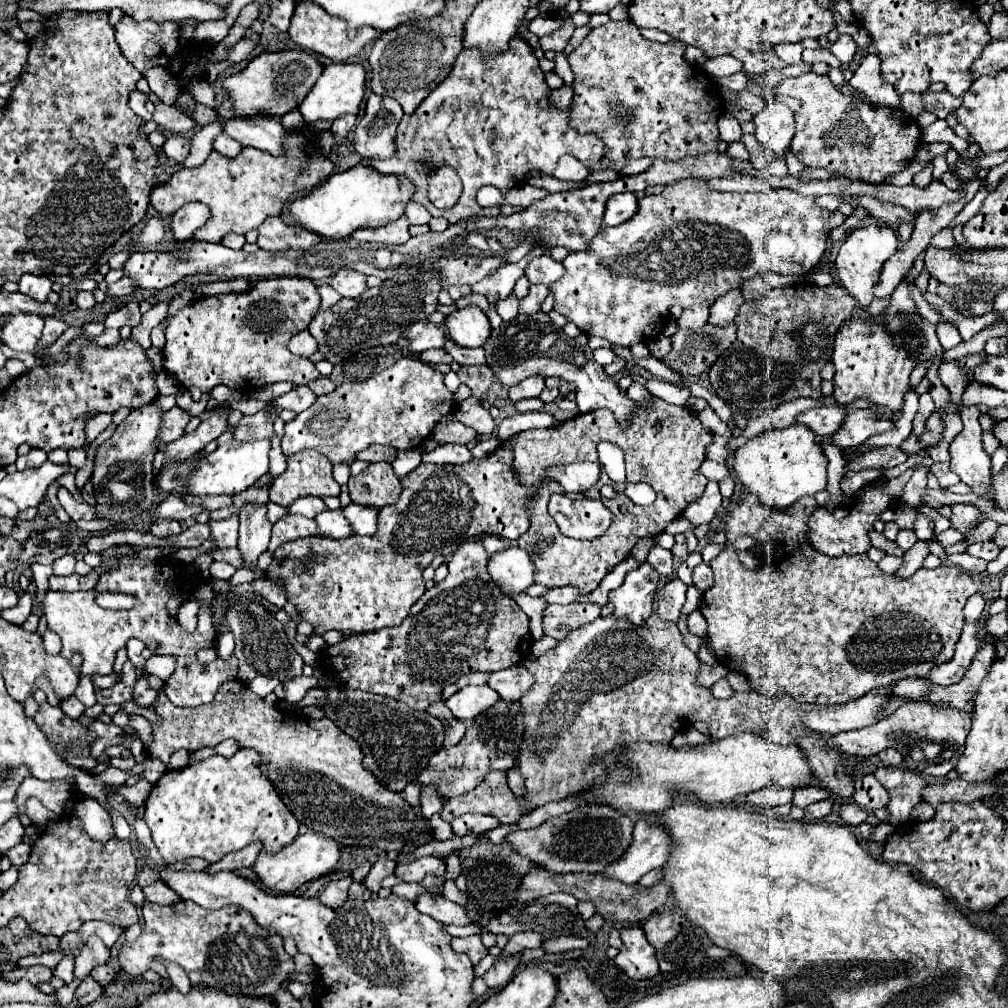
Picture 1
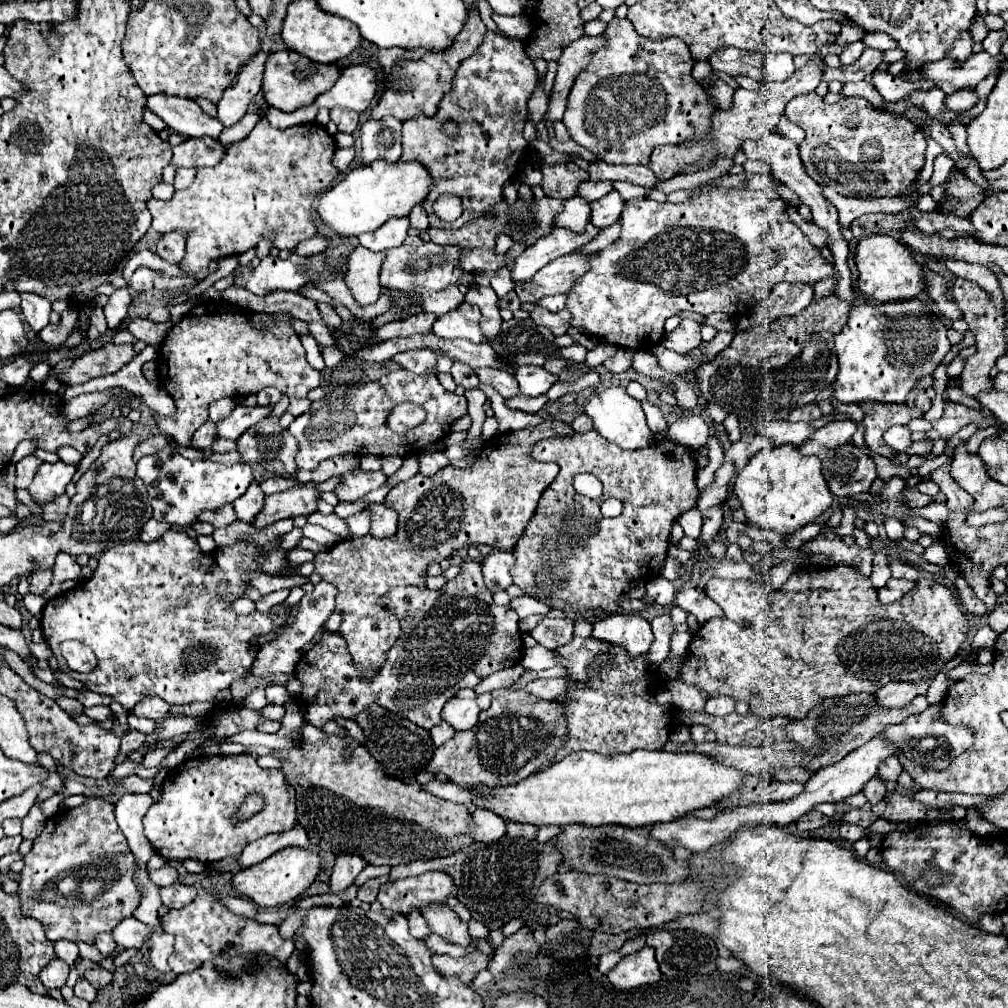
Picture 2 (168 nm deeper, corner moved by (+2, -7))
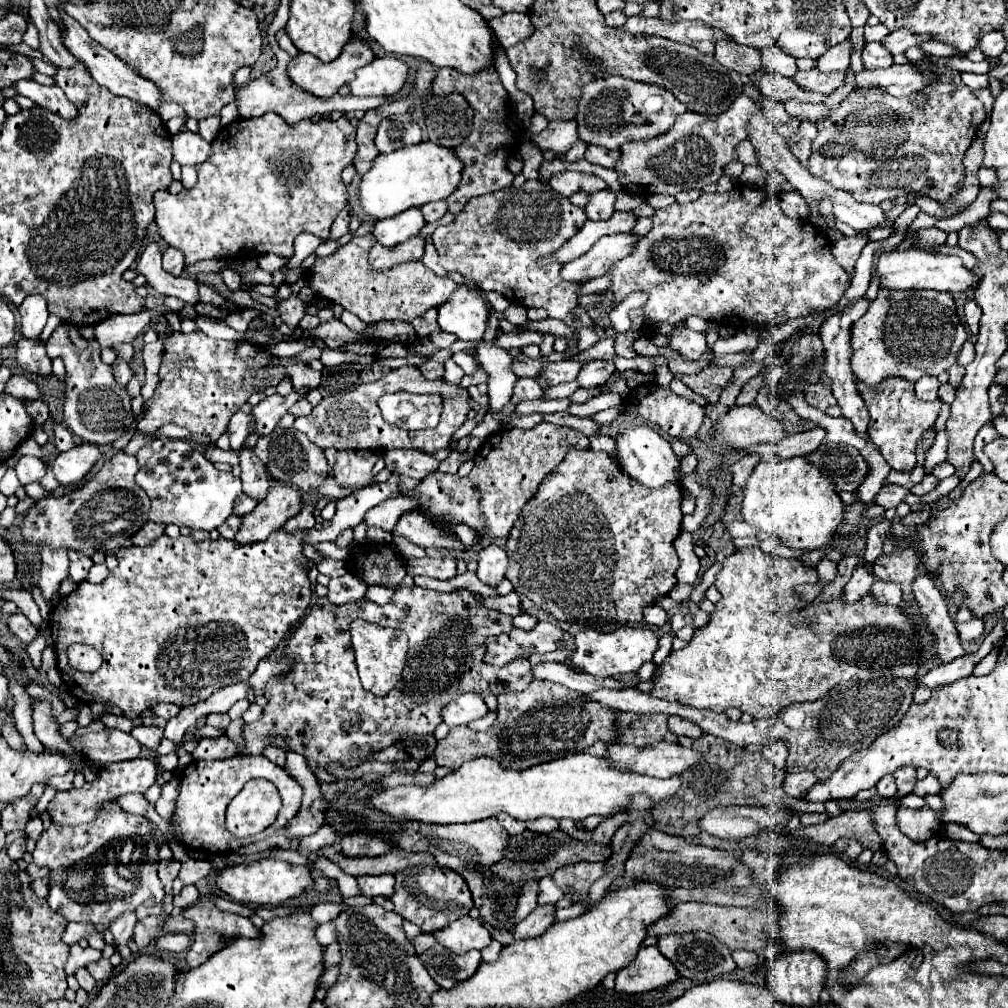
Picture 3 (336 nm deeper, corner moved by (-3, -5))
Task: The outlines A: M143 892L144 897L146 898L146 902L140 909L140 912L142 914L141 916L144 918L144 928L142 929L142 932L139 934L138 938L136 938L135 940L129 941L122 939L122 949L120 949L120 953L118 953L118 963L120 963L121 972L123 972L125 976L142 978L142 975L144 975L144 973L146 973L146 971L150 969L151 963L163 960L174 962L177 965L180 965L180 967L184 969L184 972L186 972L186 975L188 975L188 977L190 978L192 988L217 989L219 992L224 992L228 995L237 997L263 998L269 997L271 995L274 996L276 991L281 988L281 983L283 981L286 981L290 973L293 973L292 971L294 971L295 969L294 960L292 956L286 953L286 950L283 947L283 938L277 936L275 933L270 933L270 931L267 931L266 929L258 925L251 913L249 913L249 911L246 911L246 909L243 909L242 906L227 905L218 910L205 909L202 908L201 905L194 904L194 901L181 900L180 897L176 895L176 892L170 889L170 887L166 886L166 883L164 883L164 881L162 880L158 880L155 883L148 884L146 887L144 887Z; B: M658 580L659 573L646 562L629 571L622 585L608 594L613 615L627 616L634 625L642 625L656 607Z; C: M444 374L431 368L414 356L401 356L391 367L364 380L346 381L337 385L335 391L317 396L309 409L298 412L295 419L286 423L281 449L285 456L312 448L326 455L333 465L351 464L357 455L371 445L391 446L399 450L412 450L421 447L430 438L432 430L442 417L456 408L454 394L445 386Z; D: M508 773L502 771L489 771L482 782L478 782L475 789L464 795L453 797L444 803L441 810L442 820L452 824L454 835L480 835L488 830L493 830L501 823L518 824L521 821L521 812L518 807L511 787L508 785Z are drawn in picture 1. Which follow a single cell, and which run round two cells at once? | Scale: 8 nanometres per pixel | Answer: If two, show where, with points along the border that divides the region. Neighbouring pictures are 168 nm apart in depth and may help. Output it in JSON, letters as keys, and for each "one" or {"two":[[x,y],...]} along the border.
{"A":{"two":[[180,900],[171,904],[146,901]]},"B":"one","C":"one","D":{"two":[[452,823],[460,814],[465,813],[489,814],[500,823]]}}

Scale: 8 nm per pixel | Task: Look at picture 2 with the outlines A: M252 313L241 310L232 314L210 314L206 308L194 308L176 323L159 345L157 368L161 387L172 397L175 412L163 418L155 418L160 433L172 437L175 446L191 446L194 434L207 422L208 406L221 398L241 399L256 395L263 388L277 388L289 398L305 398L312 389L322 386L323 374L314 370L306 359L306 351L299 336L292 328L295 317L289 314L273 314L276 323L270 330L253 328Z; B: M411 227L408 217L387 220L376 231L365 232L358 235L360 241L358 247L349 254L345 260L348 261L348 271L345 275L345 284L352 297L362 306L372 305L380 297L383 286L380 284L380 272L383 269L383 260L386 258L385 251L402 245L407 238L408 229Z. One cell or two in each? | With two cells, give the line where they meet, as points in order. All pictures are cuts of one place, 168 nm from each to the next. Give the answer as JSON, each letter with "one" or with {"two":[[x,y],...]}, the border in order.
{"A":"one","B":{"two":[[360,245],[373,251],[384,251]]}}

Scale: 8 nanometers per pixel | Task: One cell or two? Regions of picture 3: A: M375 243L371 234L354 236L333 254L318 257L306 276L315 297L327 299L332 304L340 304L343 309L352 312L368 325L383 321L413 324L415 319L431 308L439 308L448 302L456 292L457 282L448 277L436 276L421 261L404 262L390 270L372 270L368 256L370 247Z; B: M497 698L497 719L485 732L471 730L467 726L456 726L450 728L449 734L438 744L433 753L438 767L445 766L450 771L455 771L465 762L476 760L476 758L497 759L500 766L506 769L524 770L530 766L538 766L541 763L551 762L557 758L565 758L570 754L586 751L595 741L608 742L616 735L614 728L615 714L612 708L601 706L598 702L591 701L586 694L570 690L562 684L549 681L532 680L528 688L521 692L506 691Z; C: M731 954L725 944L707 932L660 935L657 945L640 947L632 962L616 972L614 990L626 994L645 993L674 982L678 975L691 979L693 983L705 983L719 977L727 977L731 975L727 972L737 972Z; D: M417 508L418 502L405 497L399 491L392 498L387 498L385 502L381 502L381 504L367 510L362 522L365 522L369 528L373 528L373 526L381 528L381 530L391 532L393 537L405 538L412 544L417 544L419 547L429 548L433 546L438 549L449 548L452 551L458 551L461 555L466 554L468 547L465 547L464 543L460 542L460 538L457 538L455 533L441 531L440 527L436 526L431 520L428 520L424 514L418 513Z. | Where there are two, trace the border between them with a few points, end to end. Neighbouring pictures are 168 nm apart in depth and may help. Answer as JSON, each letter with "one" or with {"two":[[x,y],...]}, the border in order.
{"A":"one","B":"one","C":{"two":[[657,945],[658,951],[678,974]]},"D":{"two":[[416,511],[412,510],[403,513],[398,518],[391,532]]}}

